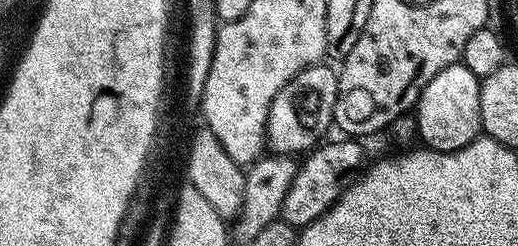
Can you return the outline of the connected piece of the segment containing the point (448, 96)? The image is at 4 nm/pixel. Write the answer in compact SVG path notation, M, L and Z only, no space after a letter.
M464 64L449 65L440 71L440 75L432 75L432 79L423 87L416 106L418 119L418 136L421 144L438 153L455 153L460 147L468 147L482 133L482 116L480 115L480 87L482 82Z

